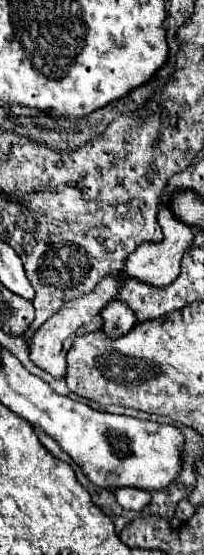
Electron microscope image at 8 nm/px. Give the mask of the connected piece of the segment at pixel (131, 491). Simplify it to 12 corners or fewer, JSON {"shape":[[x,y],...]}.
{"shape":[[137,487],[115,489],[123,509],[141,511],[149,503],[149,493]]}

